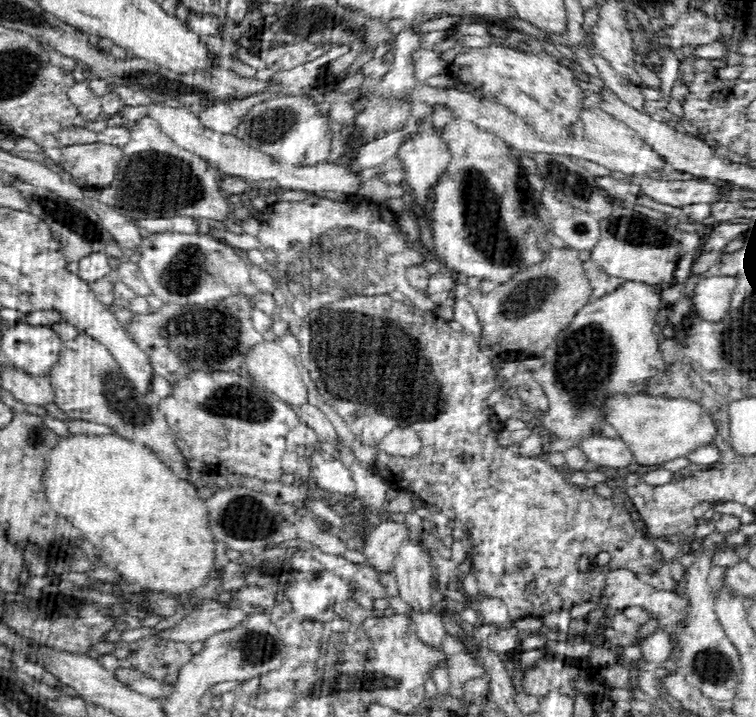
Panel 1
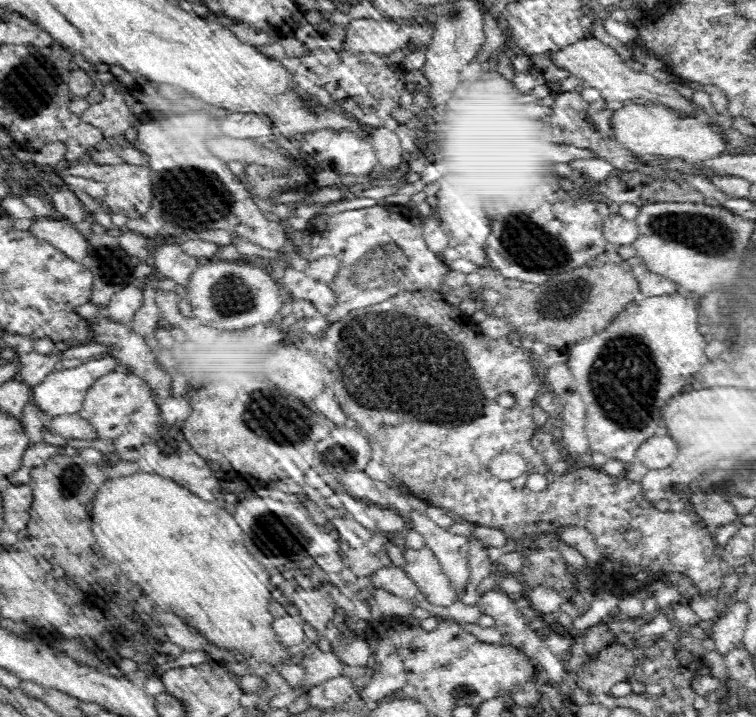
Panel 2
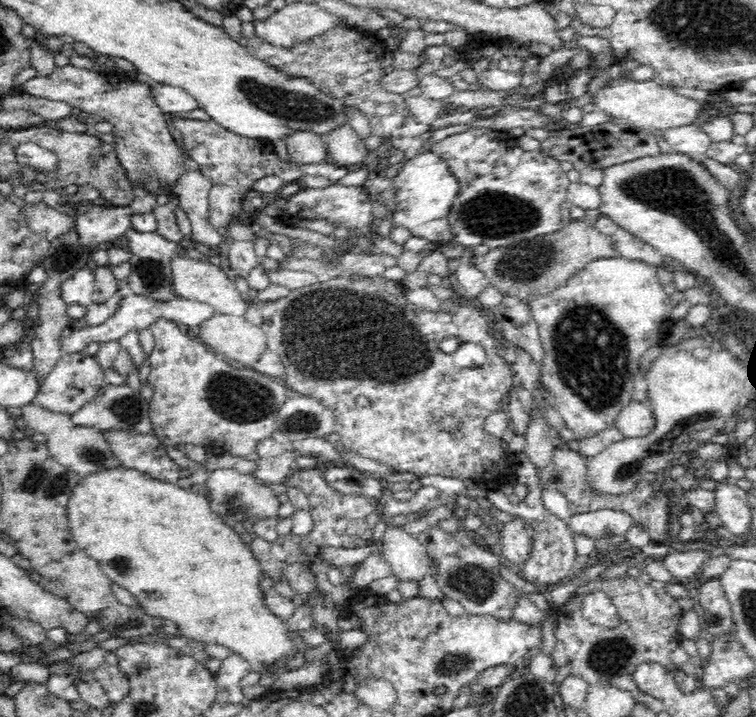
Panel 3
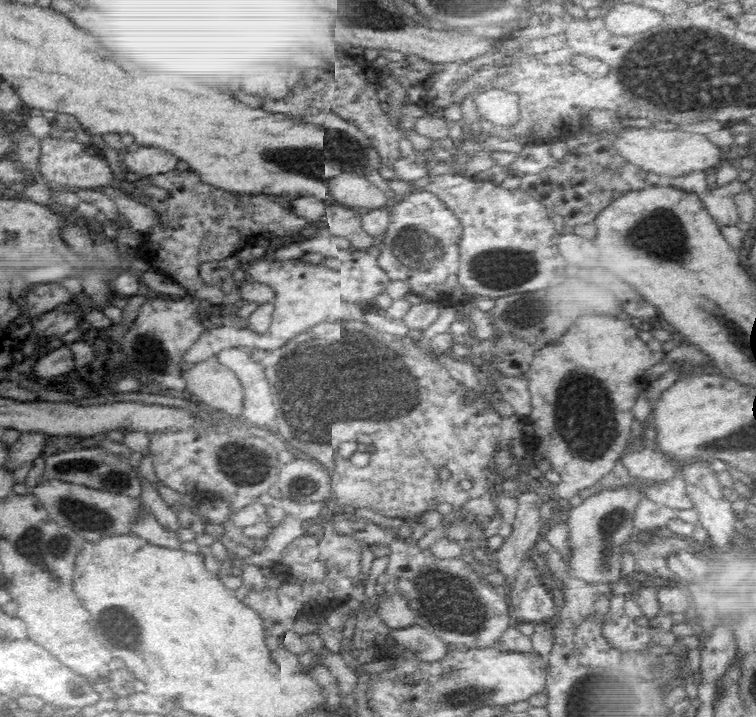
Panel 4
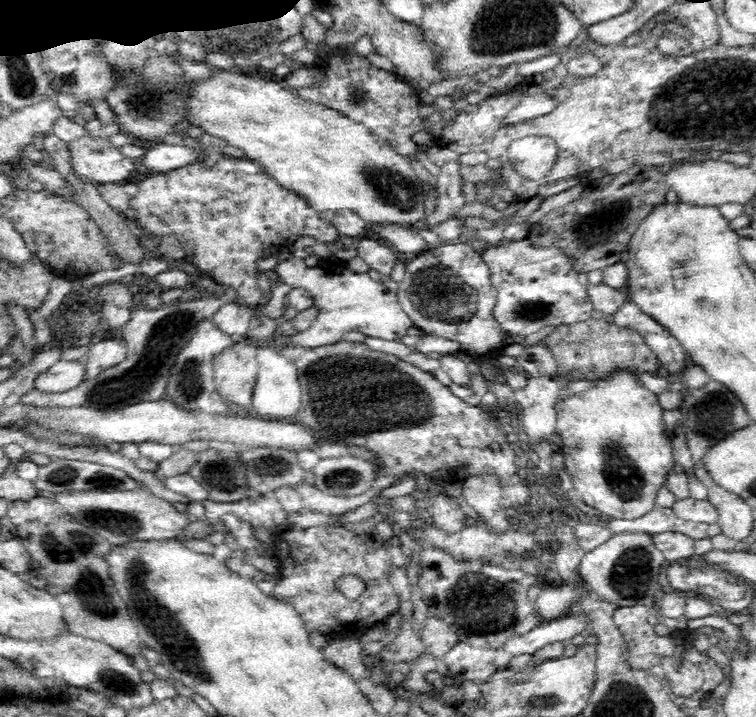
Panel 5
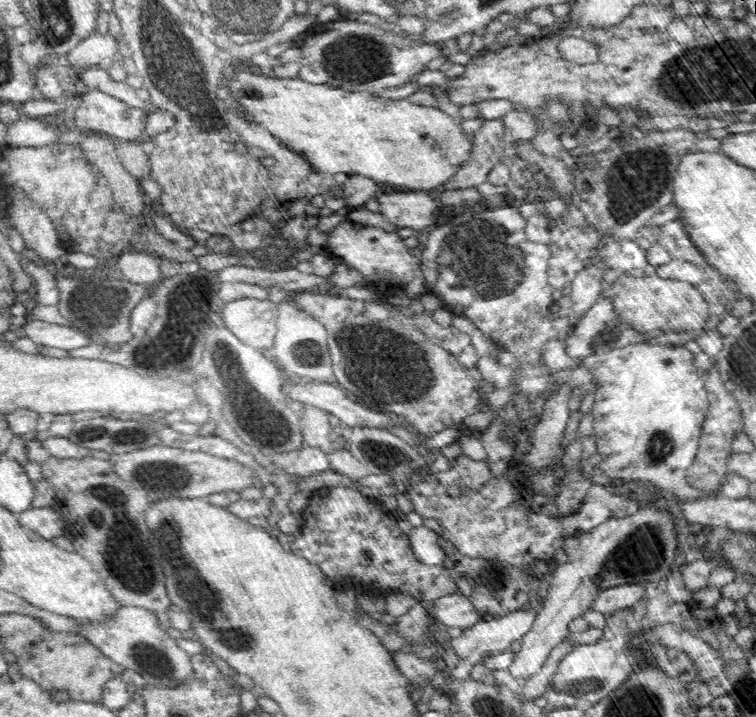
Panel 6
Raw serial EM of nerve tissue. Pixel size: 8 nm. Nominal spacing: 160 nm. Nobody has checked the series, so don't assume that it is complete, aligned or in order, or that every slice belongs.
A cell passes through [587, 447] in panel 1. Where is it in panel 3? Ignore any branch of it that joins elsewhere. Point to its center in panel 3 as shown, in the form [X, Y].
[636, 420]

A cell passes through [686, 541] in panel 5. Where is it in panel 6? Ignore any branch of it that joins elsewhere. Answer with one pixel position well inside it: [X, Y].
[653, 400]

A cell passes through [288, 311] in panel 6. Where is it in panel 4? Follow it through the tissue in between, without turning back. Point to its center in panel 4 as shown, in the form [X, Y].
[259, 410]

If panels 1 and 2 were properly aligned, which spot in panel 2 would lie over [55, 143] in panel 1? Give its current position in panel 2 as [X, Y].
[78, 166]

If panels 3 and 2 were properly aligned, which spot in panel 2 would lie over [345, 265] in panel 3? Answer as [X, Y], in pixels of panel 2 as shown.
[399, 287]

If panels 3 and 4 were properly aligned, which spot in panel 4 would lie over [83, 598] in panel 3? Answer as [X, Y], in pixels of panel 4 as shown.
[76, 663]

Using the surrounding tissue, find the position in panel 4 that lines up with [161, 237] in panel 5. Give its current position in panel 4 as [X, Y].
[114, 240]

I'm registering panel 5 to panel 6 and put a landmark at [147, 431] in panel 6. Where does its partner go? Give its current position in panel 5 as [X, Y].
[106, 478]

